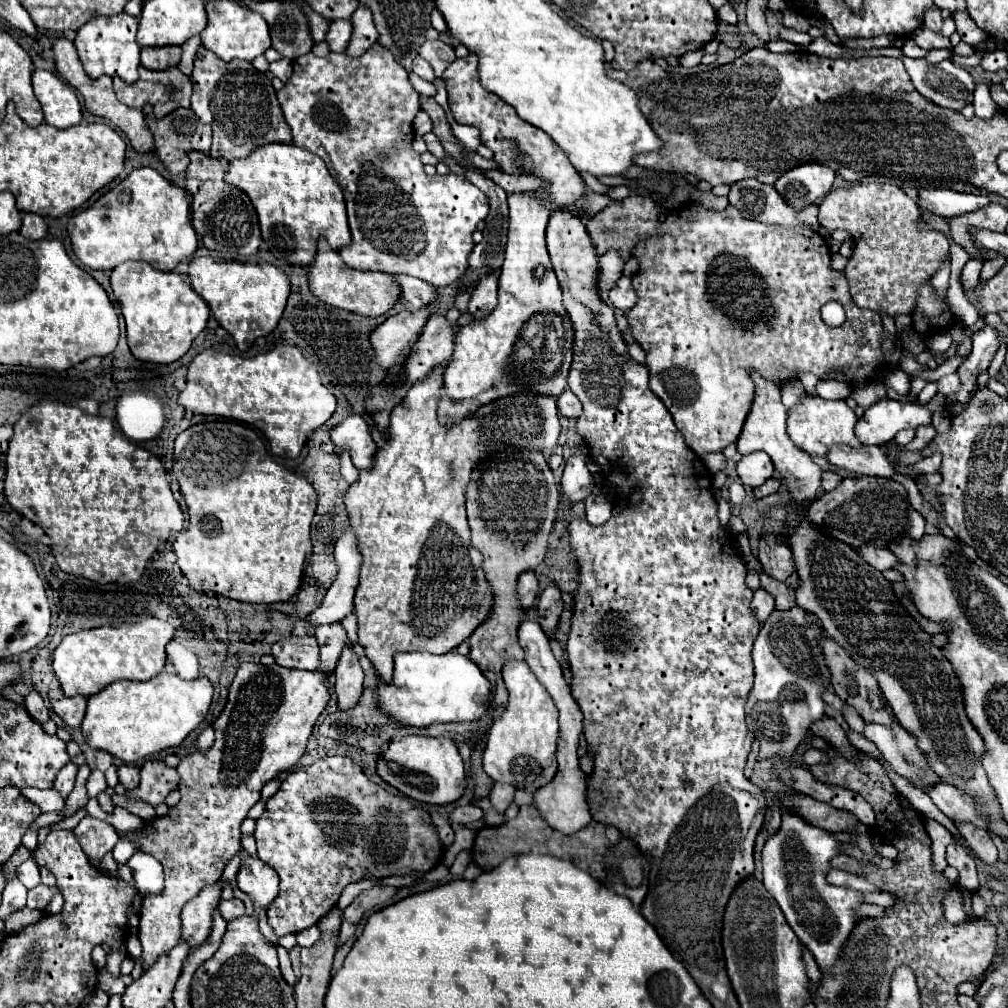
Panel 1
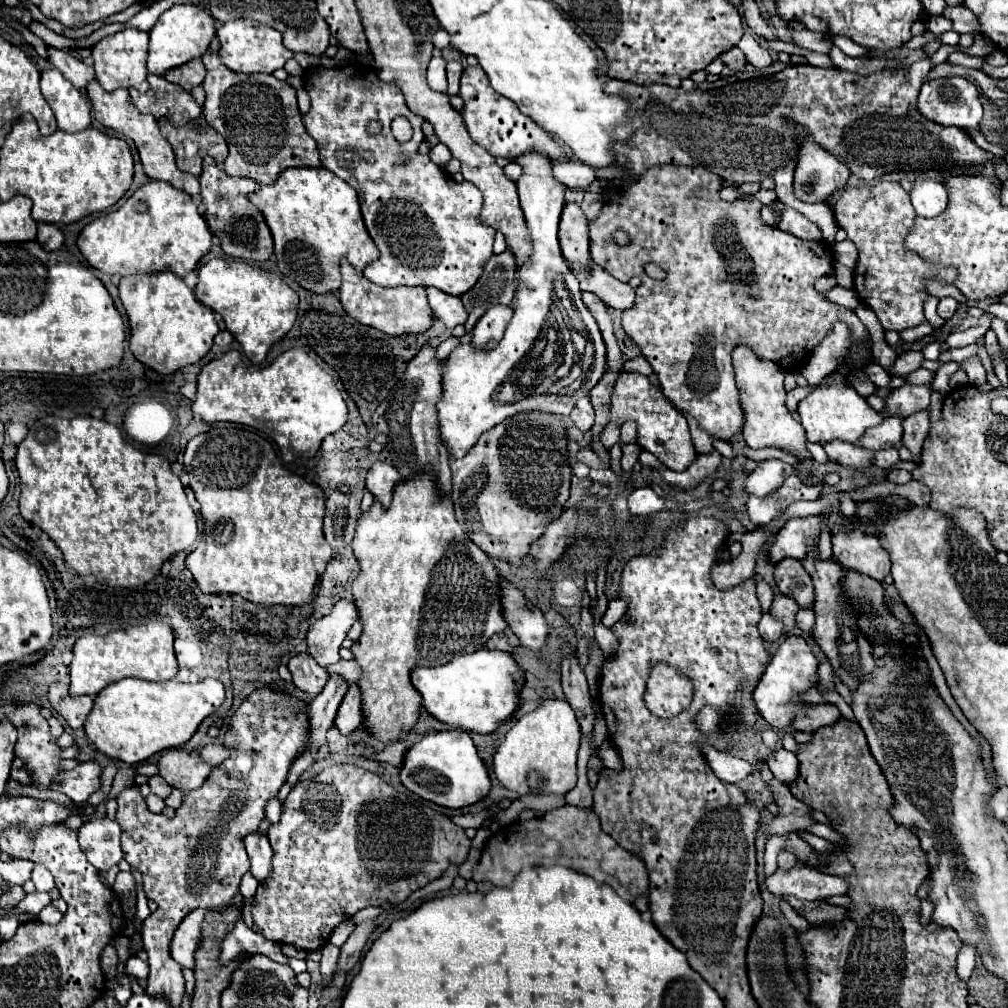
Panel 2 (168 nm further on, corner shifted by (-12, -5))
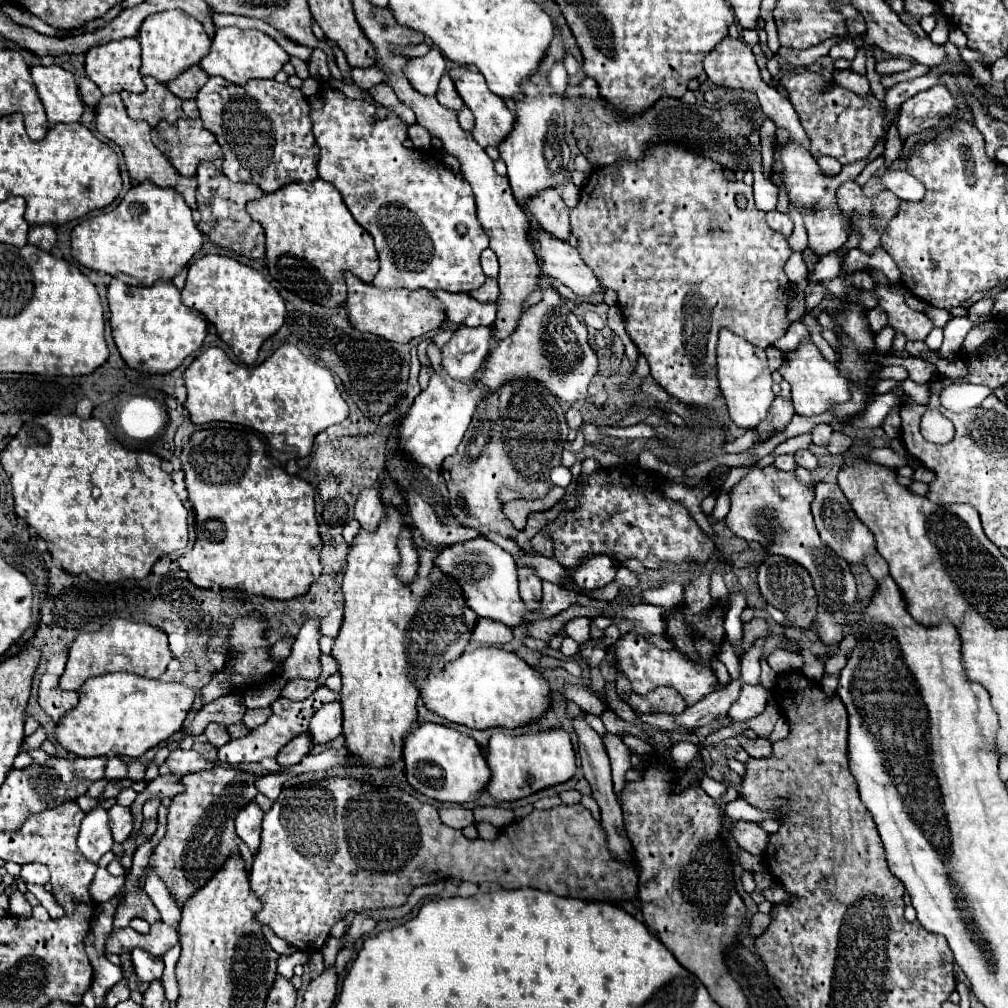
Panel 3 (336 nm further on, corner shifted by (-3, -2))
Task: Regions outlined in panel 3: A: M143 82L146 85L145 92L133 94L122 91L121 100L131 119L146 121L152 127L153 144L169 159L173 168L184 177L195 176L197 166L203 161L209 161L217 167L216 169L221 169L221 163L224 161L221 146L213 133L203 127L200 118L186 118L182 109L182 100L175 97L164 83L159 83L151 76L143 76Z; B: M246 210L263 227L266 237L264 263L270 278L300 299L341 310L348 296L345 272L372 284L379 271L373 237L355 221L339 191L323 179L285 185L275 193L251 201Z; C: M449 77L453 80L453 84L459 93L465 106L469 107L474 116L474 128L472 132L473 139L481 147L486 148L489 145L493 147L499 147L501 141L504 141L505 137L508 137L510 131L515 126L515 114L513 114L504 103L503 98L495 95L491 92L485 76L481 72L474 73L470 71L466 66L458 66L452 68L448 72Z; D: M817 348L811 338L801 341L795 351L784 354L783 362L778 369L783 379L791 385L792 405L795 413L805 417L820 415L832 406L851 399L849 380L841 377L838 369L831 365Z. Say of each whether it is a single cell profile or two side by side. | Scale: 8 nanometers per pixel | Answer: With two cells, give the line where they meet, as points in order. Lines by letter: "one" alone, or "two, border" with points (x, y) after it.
A: two, border (185, 118), (182, 117), (175, 123), (162, 120), (152, 128)
B: one
C: one
D: one

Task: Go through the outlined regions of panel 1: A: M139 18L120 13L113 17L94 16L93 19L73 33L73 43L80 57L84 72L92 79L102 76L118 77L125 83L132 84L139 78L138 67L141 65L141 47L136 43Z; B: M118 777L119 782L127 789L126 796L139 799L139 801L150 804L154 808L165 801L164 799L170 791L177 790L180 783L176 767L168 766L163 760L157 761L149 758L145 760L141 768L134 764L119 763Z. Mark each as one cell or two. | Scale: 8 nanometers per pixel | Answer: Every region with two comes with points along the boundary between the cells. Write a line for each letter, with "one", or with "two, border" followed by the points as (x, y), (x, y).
A: one
B: two, border (141, 768), (139, 770), (139, 783), (133, 789), (127, 790)

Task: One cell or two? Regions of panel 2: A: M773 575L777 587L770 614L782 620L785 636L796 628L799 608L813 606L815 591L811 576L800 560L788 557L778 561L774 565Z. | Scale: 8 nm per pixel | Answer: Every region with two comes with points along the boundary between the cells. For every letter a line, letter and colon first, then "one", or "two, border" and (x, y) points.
A: two, border (776, 590), (789, 595), (799, 607)

